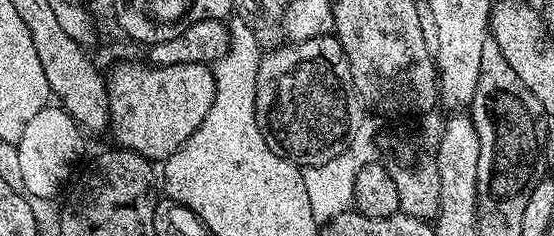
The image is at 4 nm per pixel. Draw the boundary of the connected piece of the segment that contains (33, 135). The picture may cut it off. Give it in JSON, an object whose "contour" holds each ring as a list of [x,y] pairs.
{"contour":[[[48,104],[27,122],[23,137],[18,140],[20,172],[24,191],[31,197],[54,199],[61,186],[68,180],[73,168],[85,150],[85,134],[65,109]]]}

